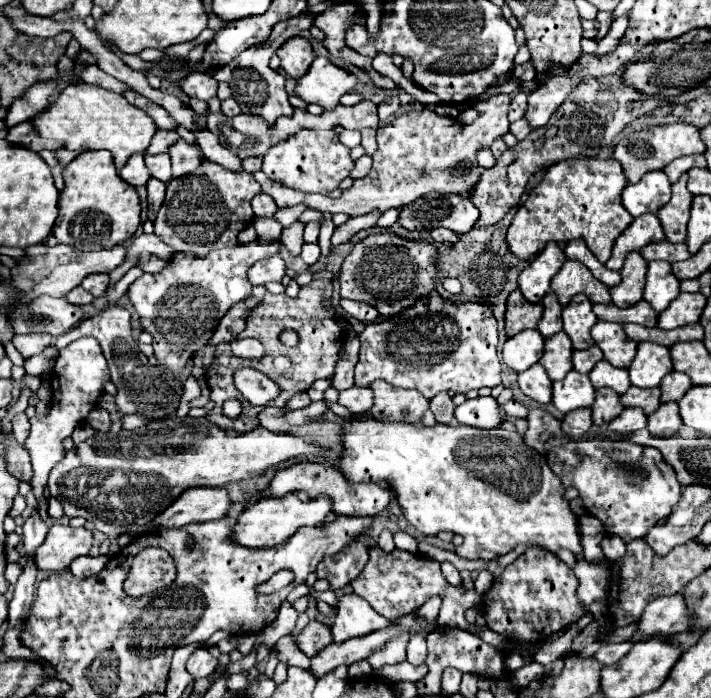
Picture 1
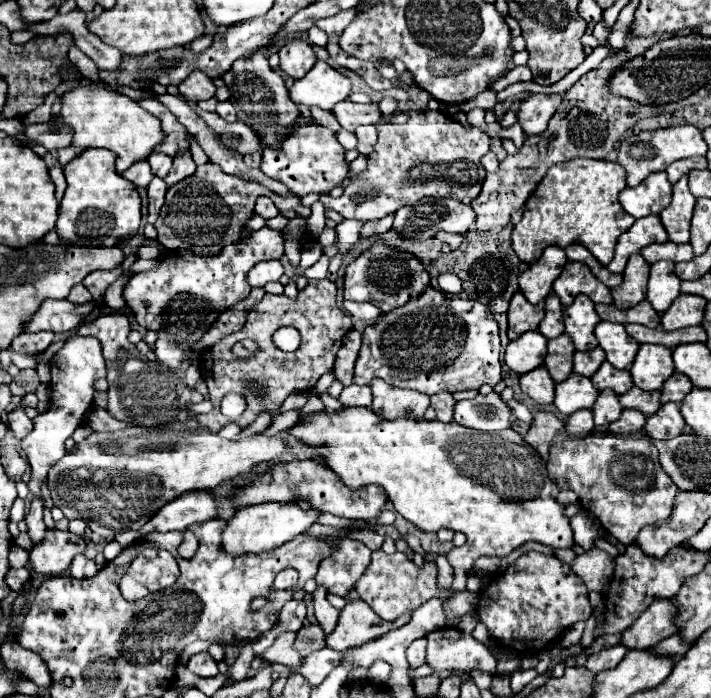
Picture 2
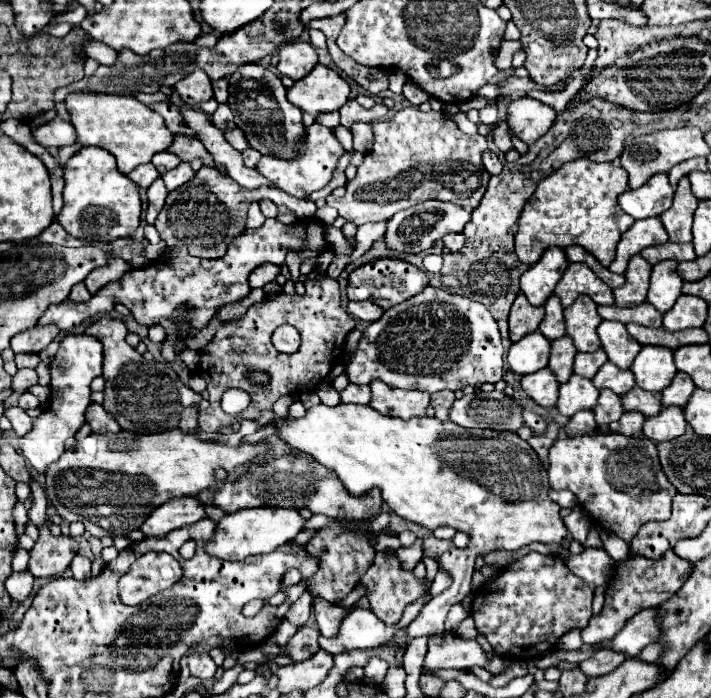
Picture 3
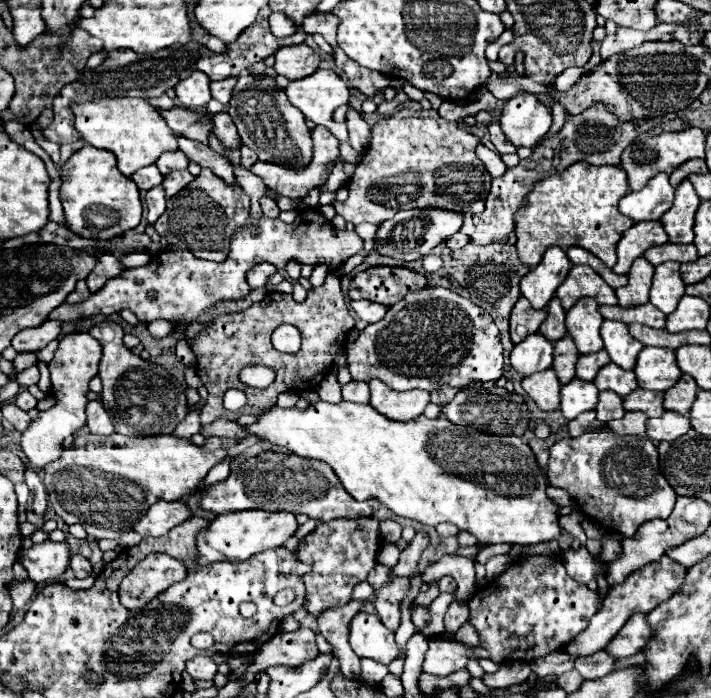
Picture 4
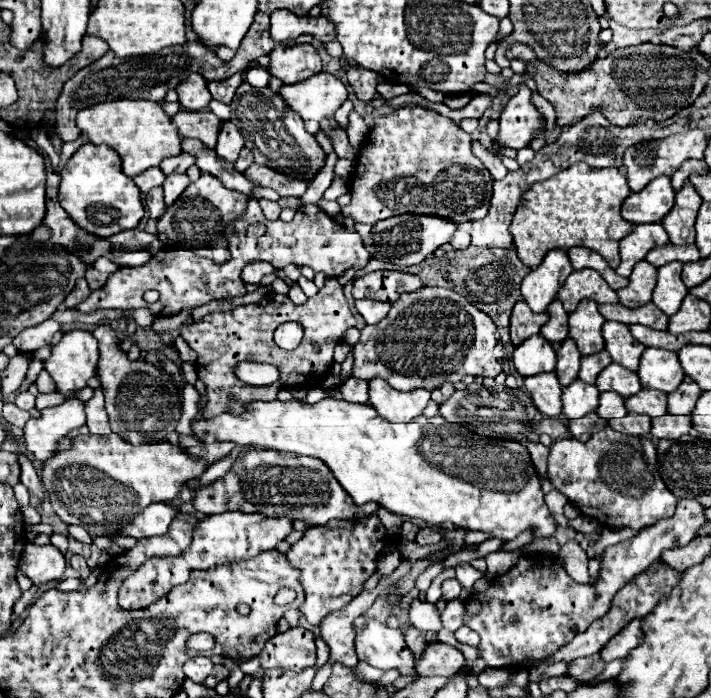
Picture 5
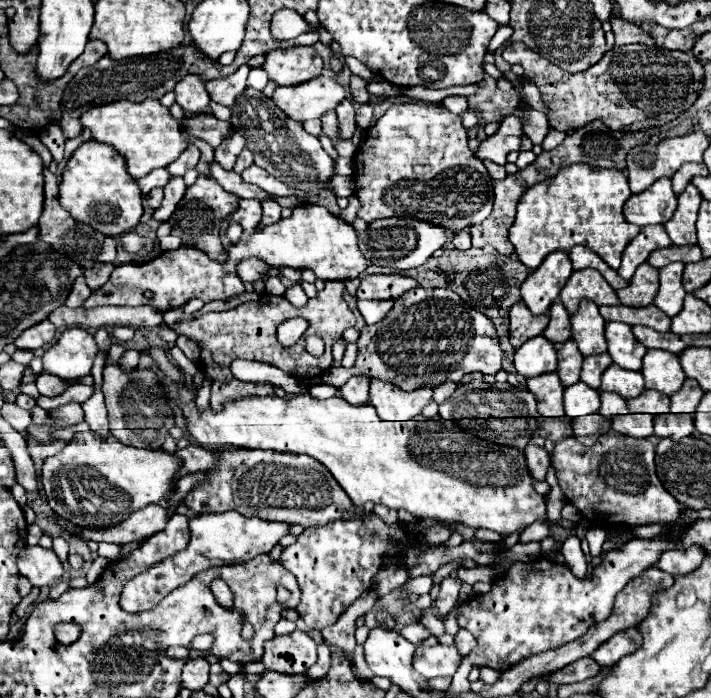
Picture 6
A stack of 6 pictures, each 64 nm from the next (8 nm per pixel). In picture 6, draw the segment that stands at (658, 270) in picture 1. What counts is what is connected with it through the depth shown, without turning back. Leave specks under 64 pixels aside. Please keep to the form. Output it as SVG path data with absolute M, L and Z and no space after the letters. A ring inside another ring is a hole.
M672 262L660 268L660 288L654 298L654 304L670 318L682 310L682 300L686 296L682 286L682 270L684 270L682 262Z

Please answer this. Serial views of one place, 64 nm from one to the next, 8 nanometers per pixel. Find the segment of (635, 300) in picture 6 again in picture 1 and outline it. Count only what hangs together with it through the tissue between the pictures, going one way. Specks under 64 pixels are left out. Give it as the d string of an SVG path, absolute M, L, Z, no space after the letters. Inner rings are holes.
M630 252L624 260L624 266L620 270L622 274L622 282L618 286L610 288L612 294L612 302L620 308L628 308L632 304L636 304L642 294L644 294L644 276L646 276L646 266L648 262L638 254L638 252Z

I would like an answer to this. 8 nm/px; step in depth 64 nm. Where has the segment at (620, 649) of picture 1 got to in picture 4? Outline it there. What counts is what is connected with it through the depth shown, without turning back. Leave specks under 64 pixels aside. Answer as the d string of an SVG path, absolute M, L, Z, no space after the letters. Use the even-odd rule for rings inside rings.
M606 650L576 660L576 670L584 676L584 680L596 680L600 676L610 674L614 668L616 668L616 658L612 658Z

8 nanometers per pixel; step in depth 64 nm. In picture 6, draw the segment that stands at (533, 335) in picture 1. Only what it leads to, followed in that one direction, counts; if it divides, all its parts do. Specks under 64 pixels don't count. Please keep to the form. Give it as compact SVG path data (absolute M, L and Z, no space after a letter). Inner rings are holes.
M536 336L528 340L528 344L522 344L520 348L516 348L514 366L516 366L516 372L522 374L524 378L554 372L556 370L556 350L550 340L546 340L544 336Z

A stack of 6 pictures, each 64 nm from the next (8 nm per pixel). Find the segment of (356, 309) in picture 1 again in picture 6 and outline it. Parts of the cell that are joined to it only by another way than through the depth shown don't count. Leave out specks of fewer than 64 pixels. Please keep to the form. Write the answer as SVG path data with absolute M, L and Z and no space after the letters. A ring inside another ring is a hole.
M358 300L358 310L366 324L376 324L390 312L392 304L392 300Z

